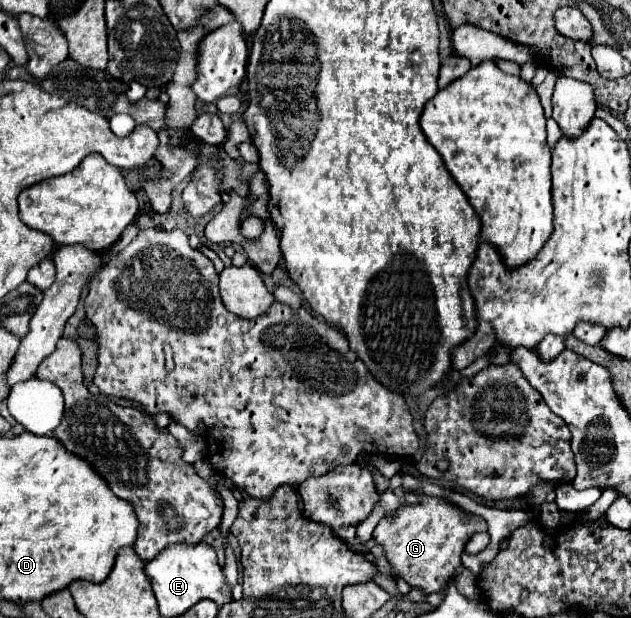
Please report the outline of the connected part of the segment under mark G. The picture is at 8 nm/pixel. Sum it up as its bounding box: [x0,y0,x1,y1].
[372,493,488,593]

